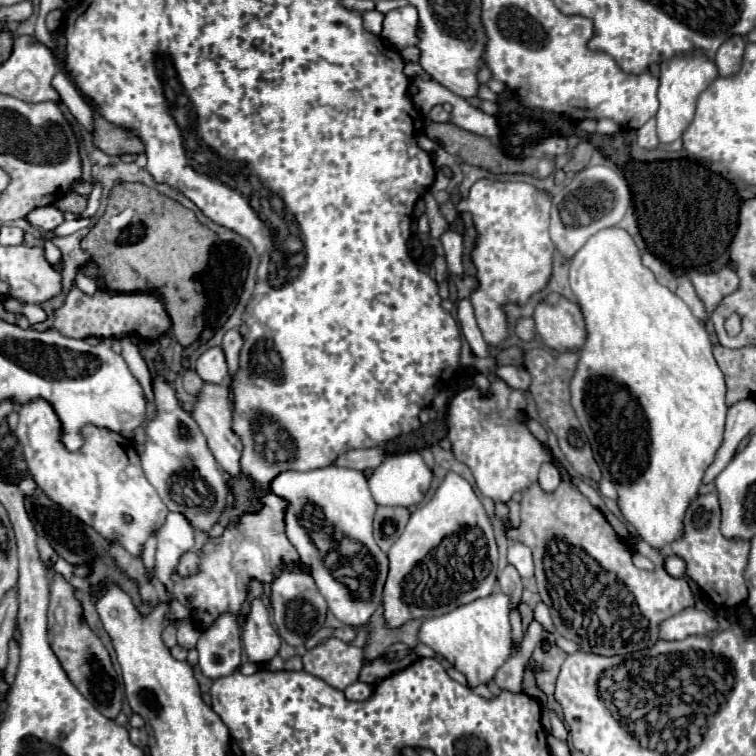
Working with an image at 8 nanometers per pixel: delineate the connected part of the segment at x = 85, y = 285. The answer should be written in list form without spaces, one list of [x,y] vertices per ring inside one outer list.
[[[80,268],[76,271],[76,284],[80,290],[89,296],[92,296],[97,290],[96,281],[86,276]]]

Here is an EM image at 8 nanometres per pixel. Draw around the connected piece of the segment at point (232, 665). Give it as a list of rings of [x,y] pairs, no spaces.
[[[221,615],[201,633],[197,643],[199,667],[205,677],[231,675],[241,661],[241,627],[235,615]]]

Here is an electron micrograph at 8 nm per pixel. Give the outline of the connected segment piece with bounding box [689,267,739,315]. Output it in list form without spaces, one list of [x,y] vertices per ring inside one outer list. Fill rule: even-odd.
[[[723,267],[717,273],[691,273],[689,279],[709,315],[719,307],[723,297],[731,295],[739,287],[739,277],[729,267]]]

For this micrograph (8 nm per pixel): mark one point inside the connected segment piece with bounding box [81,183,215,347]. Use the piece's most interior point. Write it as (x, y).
(158, 252)

